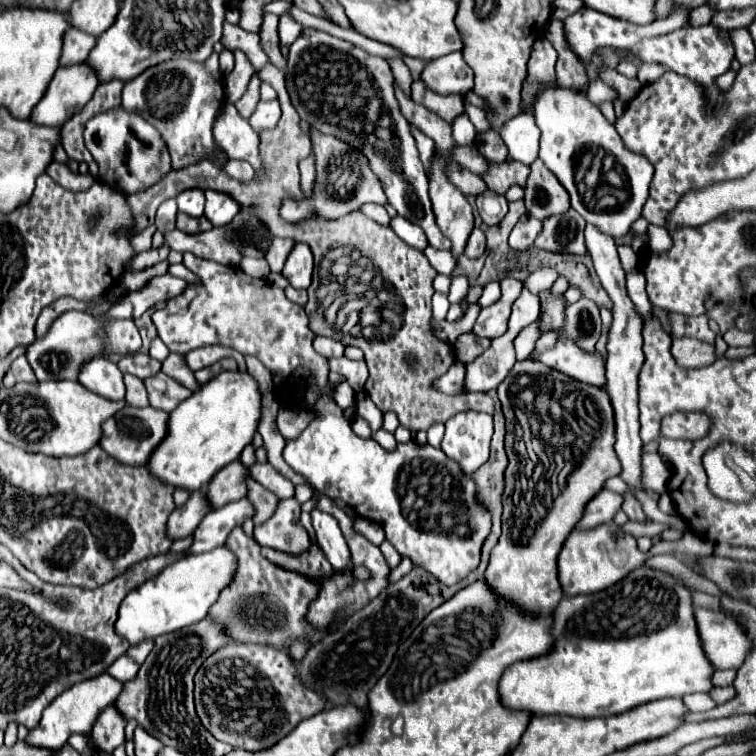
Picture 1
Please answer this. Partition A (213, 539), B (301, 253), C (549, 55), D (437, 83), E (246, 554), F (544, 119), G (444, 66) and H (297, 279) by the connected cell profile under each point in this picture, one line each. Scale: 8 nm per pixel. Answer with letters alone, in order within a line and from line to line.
A
B H
C
D G
E
F

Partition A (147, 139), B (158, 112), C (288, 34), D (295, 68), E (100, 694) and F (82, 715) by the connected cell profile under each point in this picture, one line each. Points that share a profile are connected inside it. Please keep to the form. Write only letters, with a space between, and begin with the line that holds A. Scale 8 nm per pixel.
A
B
C
D
E F

